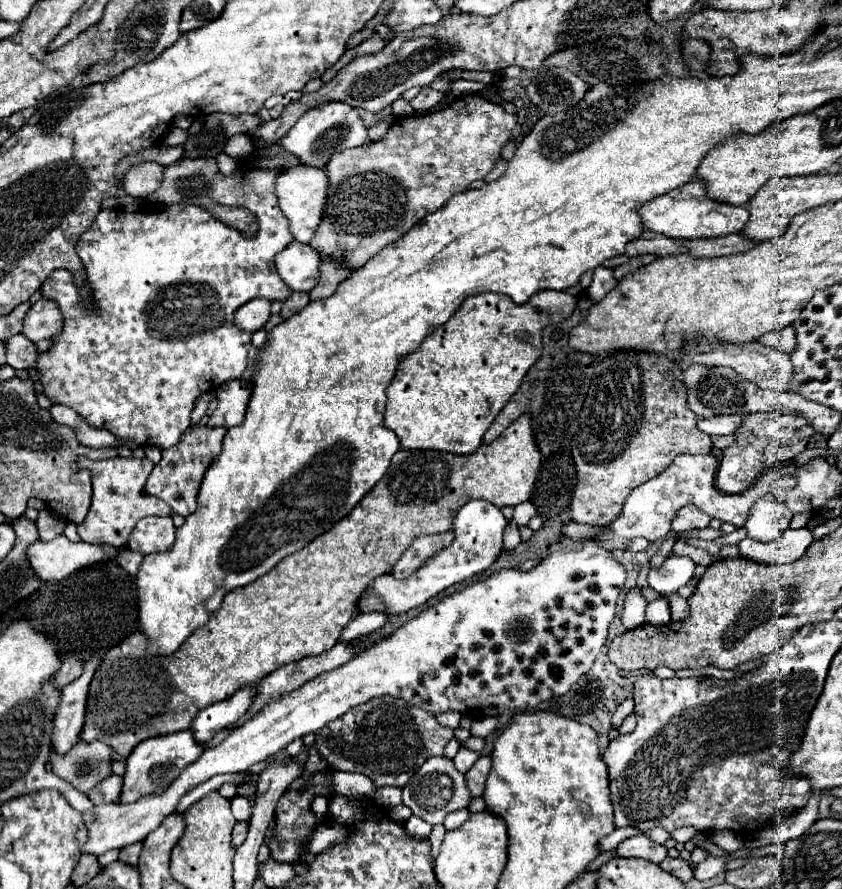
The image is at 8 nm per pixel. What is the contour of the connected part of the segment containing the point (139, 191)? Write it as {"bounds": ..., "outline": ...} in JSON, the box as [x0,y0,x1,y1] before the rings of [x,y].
{"bounds":[123,162,163,198],"outline":[[[143,162],[131,166],[123,176],[123,188],[133,198],[145,198],[153,194],[163,180],[163,168],[157,162]]]}

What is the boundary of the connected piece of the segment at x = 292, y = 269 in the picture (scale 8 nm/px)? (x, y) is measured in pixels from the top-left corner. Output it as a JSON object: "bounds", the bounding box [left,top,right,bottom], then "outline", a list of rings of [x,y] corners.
{"bounds":[275,240,321,292],"outline":[[[293,240],[275,258],[279,276],[297,292],[309,292],[317,284],[321,254],[309,244]]]}

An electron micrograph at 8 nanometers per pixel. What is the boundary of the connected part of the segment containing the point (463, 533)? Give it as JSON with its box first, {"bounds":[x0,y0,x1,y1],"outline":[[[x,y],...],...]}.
{"bounds":[363,500,509,616],"outline":[[[469,500],[463,508],[459,508],[459,512],[453,520],[455,540],[451,542],[449,548],[435,554],[413,576],[409,576],[405,580],[397,580],[393,574],[377,576],[363,594],[379,596],[383,600],[385,612],[389,616],[397,616],[411,608],[417,608],[417,606],[425,604],[429,598],[437,596],[437,592],[443,592],[445,588],[449,588],[465,578],[471,578],[473,574],[487,570],[503,550],[503,532],[507,528],[507,524],[509,524],[509,520],[501,514],[499,508],[495,508],[495,504],[489,504],[487,500]]]}

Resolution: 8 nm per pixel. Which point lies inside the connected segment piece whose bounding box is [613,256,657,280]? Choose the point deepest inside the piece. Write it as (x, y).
(639, 261)

